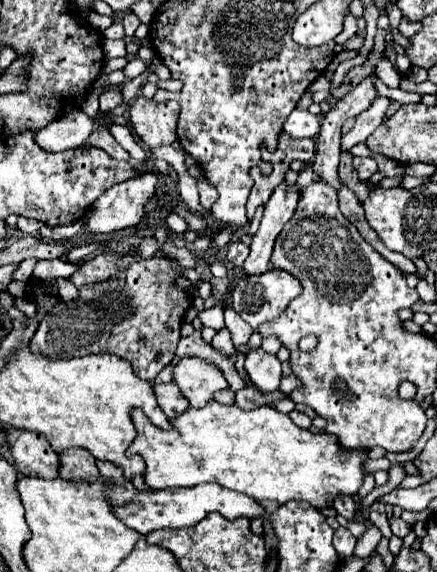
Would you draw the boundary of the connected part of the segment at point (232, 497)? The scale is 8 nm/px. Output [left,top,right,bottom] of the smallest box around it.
[111,483,267,535]

